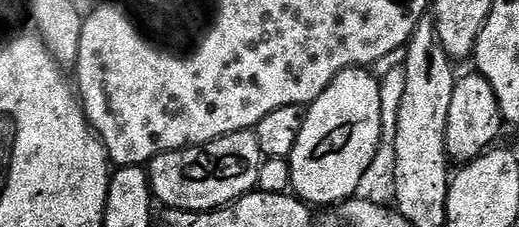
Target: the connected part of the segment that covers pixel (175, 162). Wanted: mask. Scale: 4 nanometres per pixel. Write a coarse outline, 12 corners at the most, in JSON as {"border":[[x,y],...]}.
{"border":[[246,130],[154,157],[157,204],[214,211],[259,184]]}

